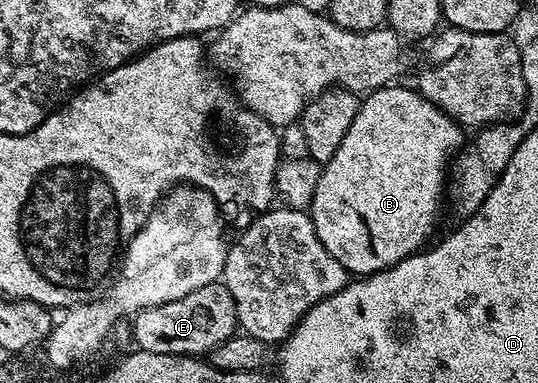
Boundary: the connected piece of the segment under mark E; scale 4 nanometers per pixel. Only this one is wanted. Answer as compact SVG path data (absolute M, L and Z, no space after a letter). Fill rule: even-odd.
M223 282L202 286L202 290L194 290L194 294L186 294L186 298L174 302L150 306L137 312L131 324L135 347L139 351L195 357L210 354L219 344L229 340L238 328L234 298Z

